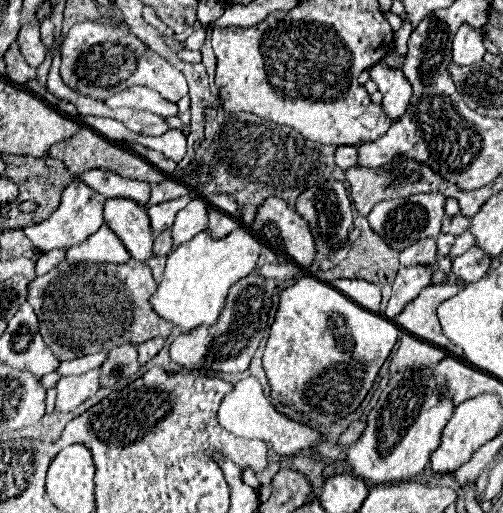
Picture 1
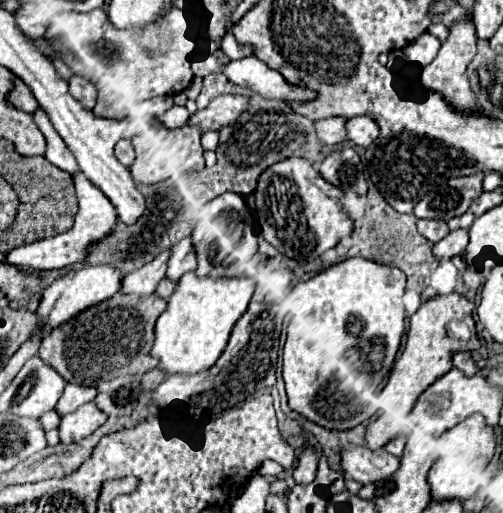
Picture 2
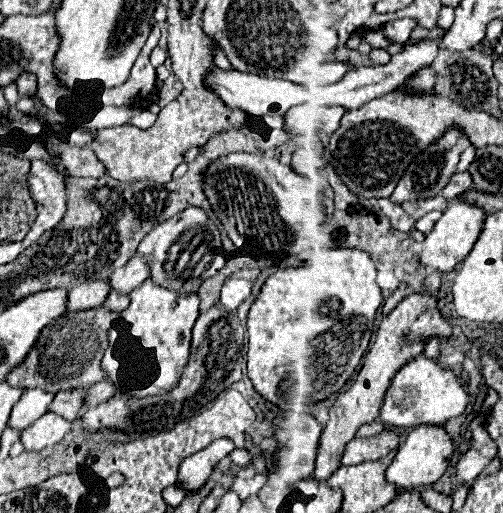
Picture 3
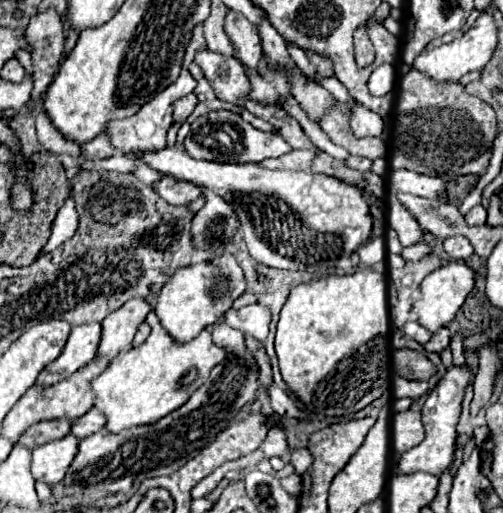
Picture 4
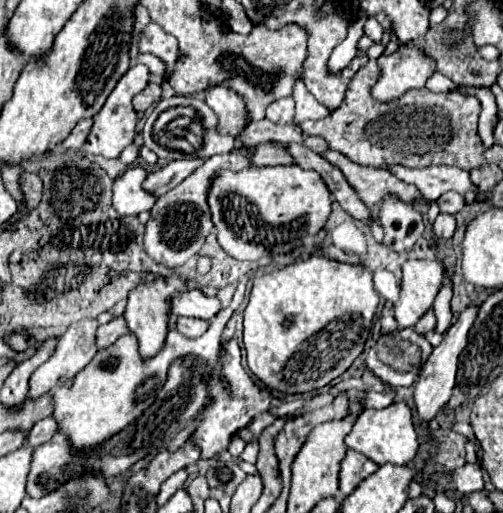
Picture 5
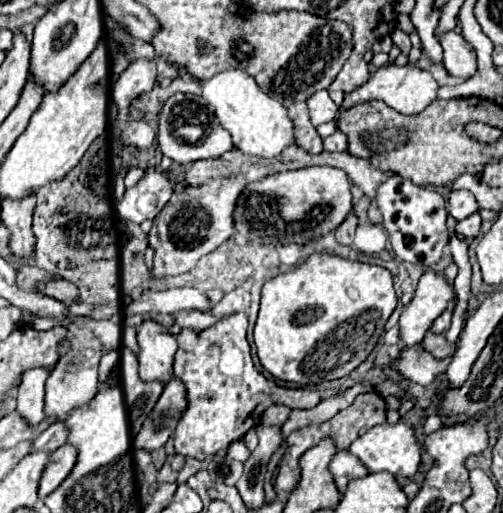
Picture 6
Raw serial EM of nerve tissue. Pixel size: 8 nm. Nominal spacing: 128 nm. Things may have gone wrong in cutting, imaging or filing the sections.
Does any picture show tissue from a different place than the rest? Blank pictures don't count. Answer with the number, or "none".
none

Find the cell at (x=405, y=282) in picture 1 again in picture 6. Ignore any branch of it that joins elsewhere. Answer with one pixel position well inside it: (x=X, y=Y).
(x=469, y=228)

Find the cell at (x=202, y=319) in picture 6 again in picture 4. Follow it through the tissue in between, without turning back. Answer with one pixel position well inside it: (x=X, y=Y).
(x=106, y=461)

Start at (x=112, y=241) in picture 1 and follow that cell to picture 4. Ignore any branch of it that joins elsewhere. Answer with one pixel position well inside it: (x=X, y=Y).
(x=14, y=374)

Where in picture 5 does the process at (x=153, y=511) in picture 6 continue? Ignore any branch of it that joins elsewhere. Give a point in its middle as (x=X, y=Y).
(x=176, y=481)

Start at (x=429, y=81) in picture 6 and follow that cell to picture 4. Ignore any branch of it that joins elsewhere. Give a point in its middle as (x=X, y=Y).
(x=445, y=65)

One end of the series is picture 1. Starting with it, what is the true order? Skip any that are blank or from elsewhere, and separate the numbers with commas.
1, 2, 3, 4, 5, 6

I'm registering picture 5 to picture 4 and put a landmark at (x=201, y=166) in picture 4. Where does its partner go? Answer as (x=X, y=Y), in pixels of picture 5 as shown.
(x=163, y=162)

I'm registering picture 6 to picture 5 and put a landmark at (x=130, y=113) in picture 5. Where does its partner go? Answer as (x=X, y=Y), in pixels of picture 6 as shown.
(x=141, y=112)

